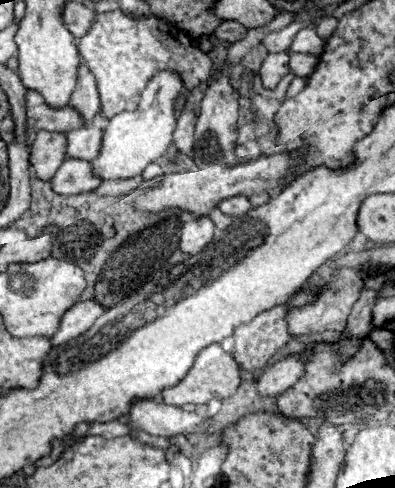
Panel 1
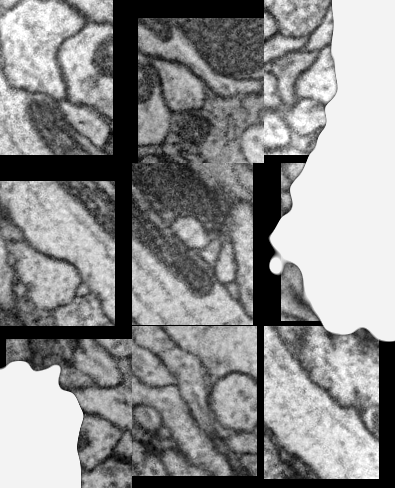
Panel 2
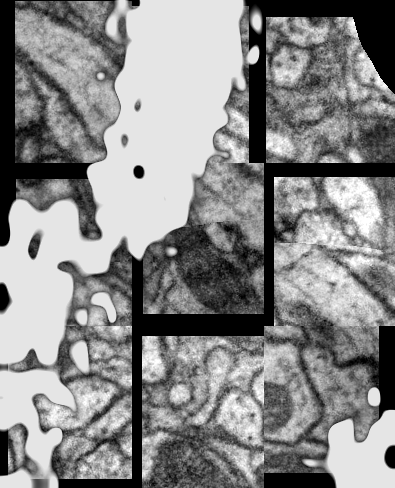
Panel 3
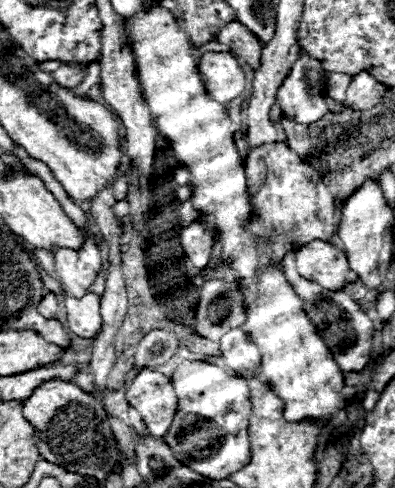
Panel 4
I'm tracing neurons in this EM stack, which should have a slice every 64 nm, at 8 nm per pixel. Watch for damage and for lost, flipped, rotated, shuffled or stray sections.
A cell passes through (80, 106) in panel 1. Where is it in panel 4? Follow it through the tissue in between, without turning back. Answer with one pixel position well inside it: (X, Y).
(48, 306)

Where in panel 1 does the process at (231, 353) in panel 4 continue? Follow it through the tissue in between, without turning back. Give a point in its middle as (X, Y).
(79, 318)

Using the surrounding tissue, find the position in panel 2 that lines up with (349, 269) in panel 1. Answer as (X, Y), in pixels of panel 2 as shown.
(181, 373)

